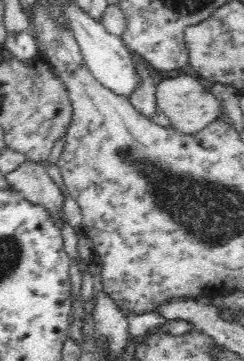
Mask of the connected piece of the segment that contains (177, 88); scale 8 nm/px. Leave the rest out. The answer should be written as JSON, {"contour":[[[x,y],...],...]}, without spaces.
{"contour":[[[188,75],[162,79],[156,85],[155,96],[157,109],[168,117],[172,127],[185,134],[196,133],[216,118],[226,118],[221,103],[207,91],[206,84]]]}

